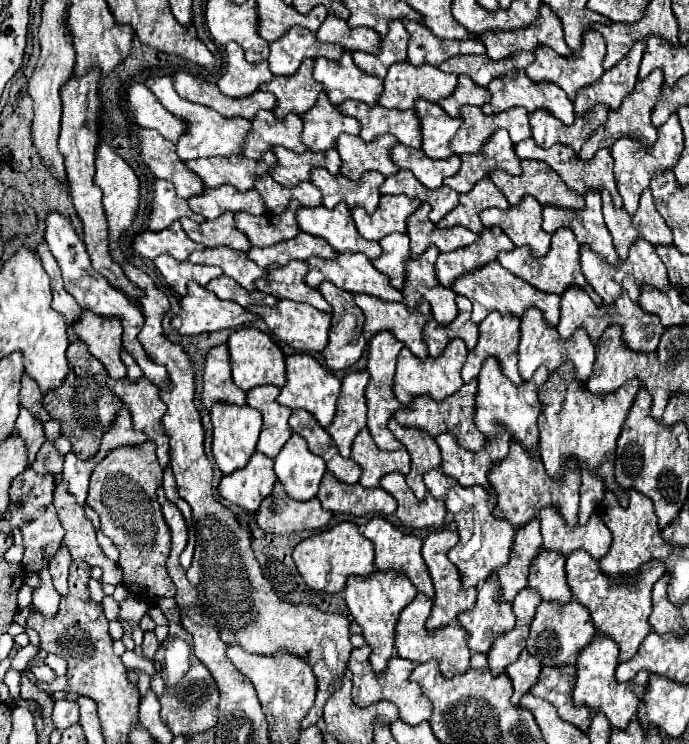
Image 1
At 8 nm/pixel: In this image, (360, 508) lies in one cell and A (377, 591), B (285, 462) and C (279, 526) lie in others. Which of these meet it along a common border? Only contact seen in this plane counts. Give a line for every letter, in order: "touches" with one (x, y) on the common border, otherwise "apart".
A: apart
B: touches (319, 483)
C: touches (323, 507)

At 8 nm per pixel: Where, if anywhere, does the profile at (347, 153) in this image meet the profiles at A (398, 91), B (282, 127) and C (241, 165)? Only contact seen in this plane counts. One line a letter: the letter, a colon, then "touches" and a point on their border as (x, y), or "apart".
A: apart
B: apart
C: apart

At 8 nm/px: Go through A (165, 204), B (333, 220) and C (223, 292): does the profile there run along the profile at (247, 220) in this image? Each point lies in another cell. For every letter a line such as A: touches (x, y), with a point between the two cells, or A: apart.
A: apart
B: touches (296, 220)
C: apart

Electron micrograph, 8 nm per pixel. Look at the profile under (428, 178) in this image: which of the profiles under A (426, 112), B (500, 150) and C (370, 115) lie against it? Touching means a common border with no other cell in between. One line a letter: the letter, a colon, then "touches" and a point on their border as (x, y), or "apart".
A: touches (433, 158)
B: touches (455, 173)
C: touches (407, 146)

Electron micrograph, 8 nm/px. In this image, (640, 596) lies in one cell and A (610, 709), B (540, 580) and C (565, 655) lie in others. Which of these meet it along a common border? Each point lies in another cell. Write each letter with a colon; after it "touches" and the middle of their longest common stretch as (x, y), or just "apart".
A: touches (614, 641)
B: touches (566, 577)
C: touches (588, 612)

